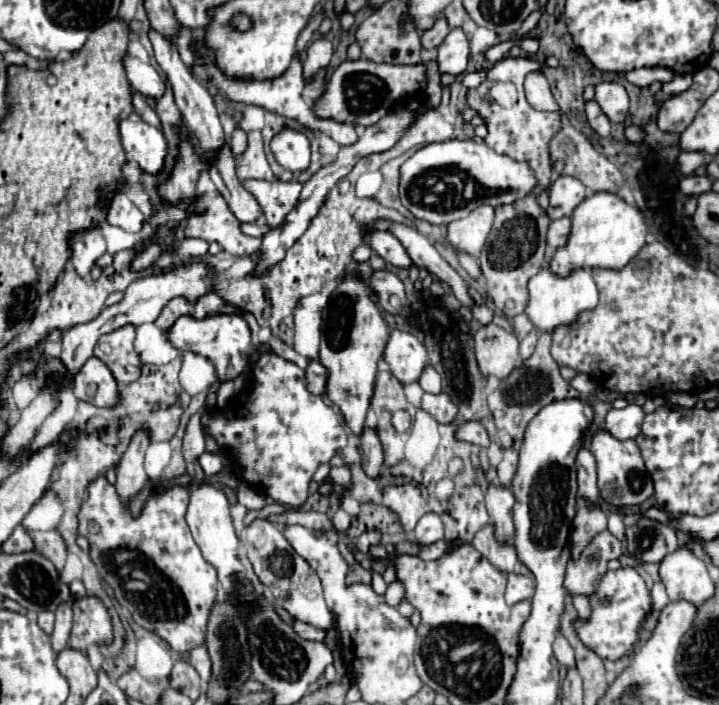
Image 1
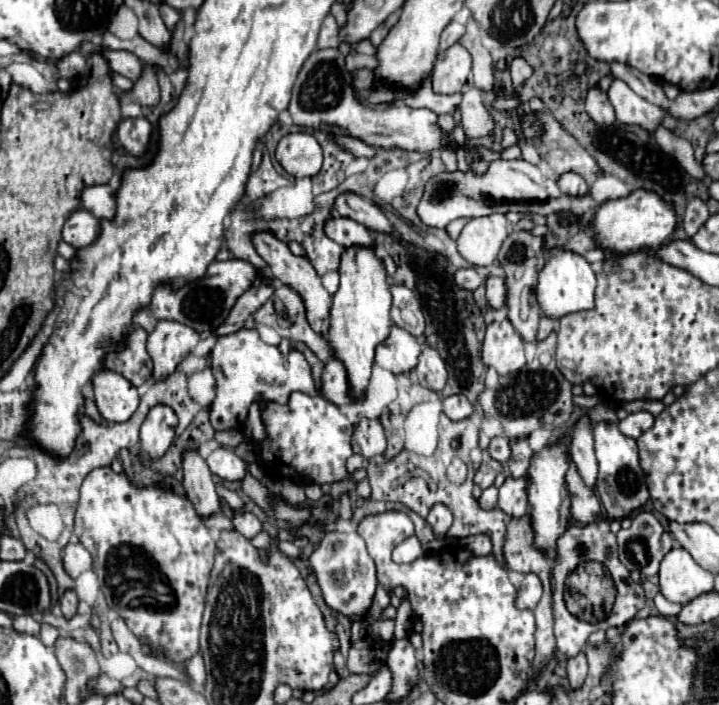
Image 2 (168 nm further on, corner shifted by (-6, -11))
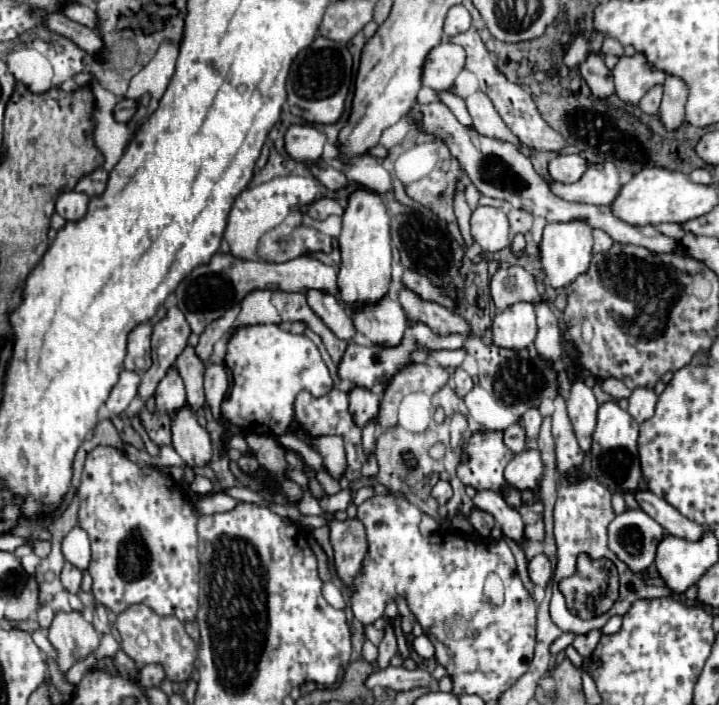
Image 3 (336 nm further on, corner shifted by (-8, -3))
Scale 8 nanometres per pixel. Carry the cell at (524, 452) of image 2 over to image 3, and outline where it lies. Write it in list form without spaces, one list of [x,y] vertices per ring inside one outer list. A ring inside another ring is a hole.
[[[531,407],[531,409],[521,417],[521,421],[519,421],[519,423],[523,423],[523,427],[525,427],[527,437],[529,437],[529,441],[531,441],[531,443],[535,441],[537,433],[539,433],[541,421],[543,421],[543,417],[541,417],[541,413],[539,413],[539,409],[537,409],[537,407]]]

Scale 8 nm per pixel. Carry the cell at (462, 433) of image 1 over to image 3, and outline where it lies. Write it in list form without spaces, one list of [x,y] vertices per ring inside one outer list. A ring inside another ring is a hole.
[[[513,423],[509,429],[505,429],[503,441],[507,443],[507,447],[511,447],[513,453],[521,453],[527,449],[527,435],[521,423]]]

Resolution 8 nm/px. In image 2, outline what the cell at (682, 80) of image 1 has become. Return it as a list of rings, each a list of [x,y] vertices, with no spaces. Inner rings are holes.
[[[615,79],[611,83],[607,95],[609,95],[609,103],[615,109],[617,121],[621,121],[625,125],[639,125],[645,131],[649,131],[651,135],[655,133],[655,129],[661,125],[663,117],[667,115],[667,111],[663,107],[657,107],[657,105],[645,101],[643,97],[633,93],[629,89],[629,85],[621,79]]]

